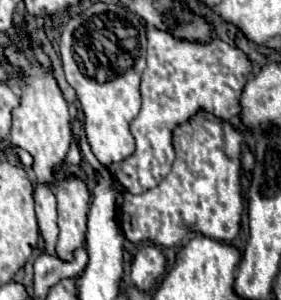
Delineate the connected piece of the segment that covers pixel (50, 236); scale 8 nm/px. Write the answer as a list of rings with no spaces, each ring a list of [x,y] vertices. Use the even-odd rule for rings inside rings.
[[[35,183],[35,213],[43,239],[43,253],[55,255],[59,229],[57,229],[57,205],[55,205],[55,195],[51,185]]]

